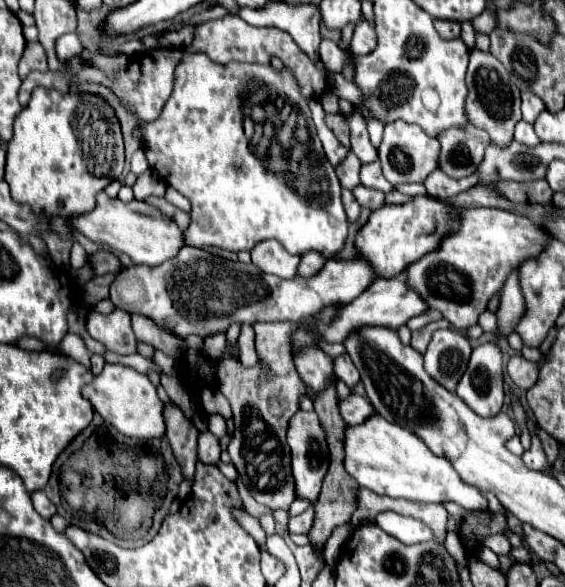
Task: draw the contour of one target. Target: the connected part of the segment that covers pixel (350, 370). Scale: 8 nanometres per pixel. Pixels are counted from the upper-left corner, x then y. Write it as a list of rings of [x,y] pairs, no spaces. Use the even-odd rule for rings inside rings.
[[[341,354],[333,360],[333,372],[339,380],[343,380],[349,388],[355,386],[359,382],[359,374],[357,374],[357,368],[353,366],[351,358],[347,354]]]

